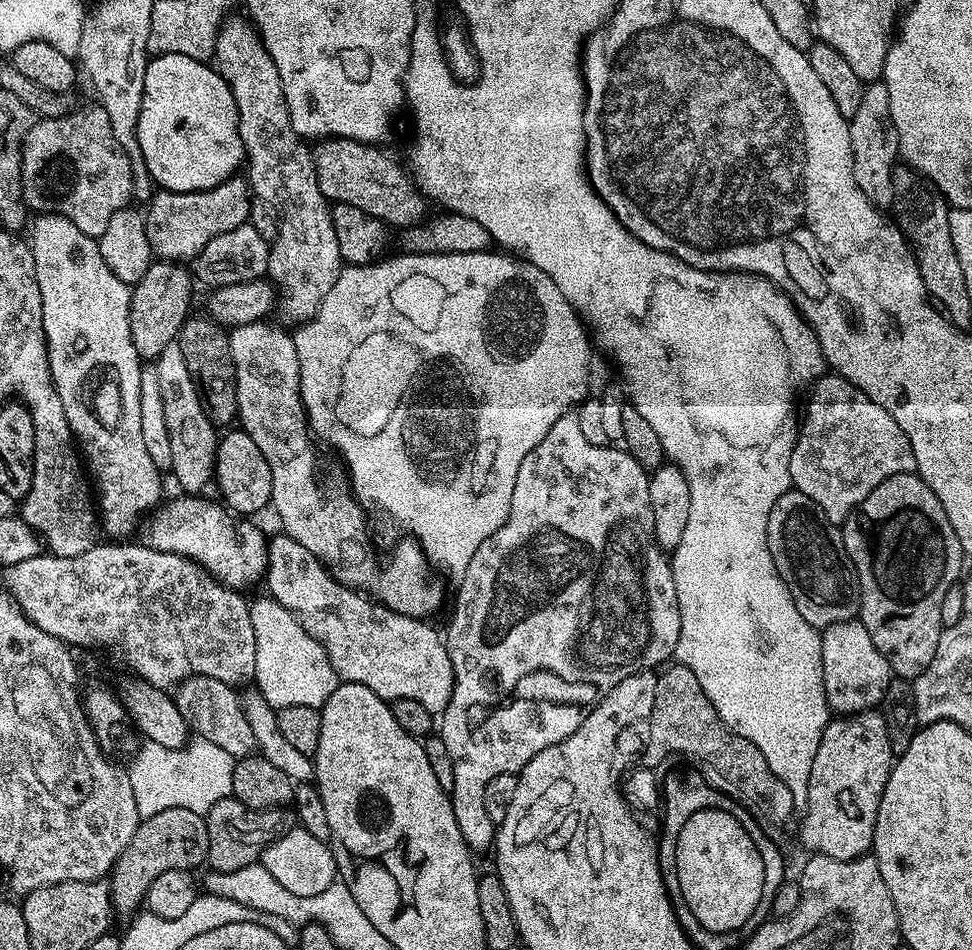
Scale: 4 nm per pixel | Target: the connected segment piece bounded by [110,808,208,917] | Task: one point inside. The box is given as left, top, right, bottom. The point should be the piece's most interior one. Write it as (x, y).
(176, 839)

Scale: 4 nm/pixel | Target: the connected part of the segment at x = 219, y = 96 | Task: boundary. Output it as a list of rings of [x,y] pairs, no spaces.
[[[186,54],[149,59],[136,137],[150,175],[165,192],[217,188],[229,176],[237,175],[246,160],[230,86],[215,67],[186,58]]]

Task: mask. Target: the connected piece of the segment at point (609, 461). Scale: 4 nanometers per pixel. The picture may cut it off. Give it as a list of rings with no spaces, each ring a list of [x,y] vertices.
[[[574,414],[558,418],[558,422],[554,422],[554,426],[550,428],[550,434],[546,434],[546,438],[542,438],[542,442],[538,442],[538,446],[534,446],[534,450],[530,450],[530,454],[526,454],[526,458],[522,458],[522,466],[518,466],[518,479],[514,482],[514,498],[510,498],[510,514],[506,518],[506,522],[502,526],[498,526],[498,530],[494,530],[494,534],[490,534],[490,538],[486,538],[486,542],[482,542],[482,546],[478,546],[474,558],[470,558],[470,566],[466,566],[464,577],[458,582],[457,588],[460,589],[456,592],[456,613],[453,614],[452,621],[448,624],[448,632],[446,631],[446,643],[448,653],[450,654],[450,662],[454,666],[454,678],[456,681],[454,682],[454,690],[452,691],[450,702],[446,706],[444,713],[439,717],[438,735],[442,742],[446,742],[446,750],[450,750],[450,758],[454,762],[454,786],[450,789],[452,805],[454,806],[454,818],[458,822],[458,830],[462,830],[462,838],[467,842],[473,853],[480,854],[480,852],[486,851],[487,848],[489,851],[496,839],[498,826],[492,821],[490,814],[486,814],[486,786],[490,786],[492,779],[498,778],[498,774],[519,773],[521,768],[528,765],[530,758],[534,758],[534,754],[538,754],[566,738],[570,738],[570,734],[574,734],[574,730],[578,730],[578,726],[582,726],[582,722],[586,722],[586,718],[598,706],[598,702],[602,702],[602,698],[606,698],[606,694],[610,694],[610,690],[614,690],[614,686],[618,686],[618,682],[622,682],[622,678],[630,678],[630,674],[635,672],[659,669],[661,666],[667,665],[676,655],[676,647],[680,637],[678,590],[674,586],[674,574],[672,573],[672,562],[669,553],[661,548],[654,534],[654,510],[650,508],[648,477],[649,473],[646,469],[638,462],[634,462],[634,458],[623,447],[593,446],[582,434],[582,429],[578,427],[578,418]]]

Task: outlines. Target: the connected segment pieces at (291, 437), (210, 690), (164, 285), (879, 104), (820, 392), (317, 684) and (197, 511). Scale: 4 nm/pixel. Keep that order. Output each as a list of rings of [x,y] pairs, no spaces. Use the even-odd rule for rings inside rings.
[[[272,322],[233,328],[228,332],[228,341],[236,371],[238,424],[254,438],[254,446],[262,450],[262,458],[266,458],[266,466],[270,466],[271,507],[280,515],[283,535],[306,546],[310,554],[324,563],[332,577],[348,588],[371,594],[398,614],[432,617],[444,600],[444,588],[432,577],[433,569],[415,539],[404,538],[393,550],[388,565],[380,568],[364,529],[365,509],[351,495],[327,496],[324,493],[316,477],[317,445],[300,397],[298,350],[283,327],[275,328],[268,323]]]
[[[189,676],[183,684],[175,689],[174,699],[178,710],[186,718],[189,729],[197,737],[209,740],[222,750],[226,750],[232,757],[251,756],[257,751],[258,745],[254,736],[254,730],[250,728],[250,722],[244,713],[242,696],[233,685],[218,682],[216,678],[205,676]]]
[[[154,262],[146,274],[137,284],[131,285],[132,297],[130,298],[130,330],[134,338],[134,350],[138,350],[141,361],[152,362],[163,352],[163,348],[168,343],[175,341],[179,337],[182,326],[188,321],[192,304],[192,284],[194,285],[194,276],[191,271],[188,272],[183,263],[180,262]]]
[[[872,82],[865,87],[862,106],[858,106],[858,111],[848,120],[848,133],[854,158],[854,182],[858,182],[858,190],[866,194],[875,208],[891,209],[894,202],[892,170],[898,160],[900,143],[890,118],[890,94],[883,82]]]
[[[825,374],[821,376],[815,384],[811,385],[807,396],[808,405],[806,405],[805,408],[803,405],[802,419],[798,424],[794,450],[790,454],[790,478],[792,479],[792,488],[795,489],[795,491],[806,494],[806,498],[814,501],[815,504],[824,511],[826,518],[830,518],[832,524],[840,526],[847,520],[849,514],[864,501],[866,494],[870,494],[870,490],[874,490],[874,486],[882,486],[882,482],[886,482],[886,478],[894,478],[894,474],[906,474],[907,472],[916,471],[914,450],[910,450],[910,438],[906,438],[906,434],[902,434],[902,426],[898,426],[898,422],[894,422],[894,418],[890,413],[882,406],[878,406],[878,402],[866,398],[866,394],[862,394],[862,390],[858,390],[846,378],[835,374]]]
[[[271,598],[252,600],[250,622],[254,622],[254,646],[259,679],[268,680],[266,692],[269,697],[288,696],[294,706],[323,708],[334,694],[338,677],[326,650],[310,634],[306,634],[298,618],[286,606]]]
[[[180,494],[177,500],[161,503],[143,525],[142,543],[147,548],[178,554],[201,564],[215,580],[227,588],[245,590],[265,579],[268,571],[268,541],[248,518],[237,518],[223,503],[215,504],[199,495]]]

